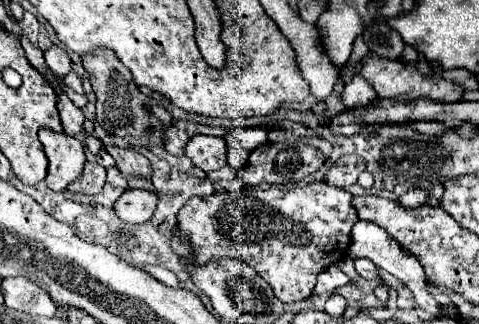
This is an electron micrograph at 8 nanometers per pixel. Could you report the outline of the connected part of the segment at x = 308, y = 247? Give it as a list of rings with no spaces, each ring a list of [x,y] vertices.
[[[311,182],[303,188],[293,190],[239,190],[225,194],[211,194],[207,198],[189,198],[177,214],[179,234],[191,244],[191,262],[195,266],[205,266],[223,258],[241,258],[255,272],[271,284],[275,296],[281,302],[301,302],[309,298],[317,274],[331,264],[337,264],[349,248],[351,226],[359,220],[357,210],[351,204],[353,194],[343,188],[327,186],[325,182]]]

